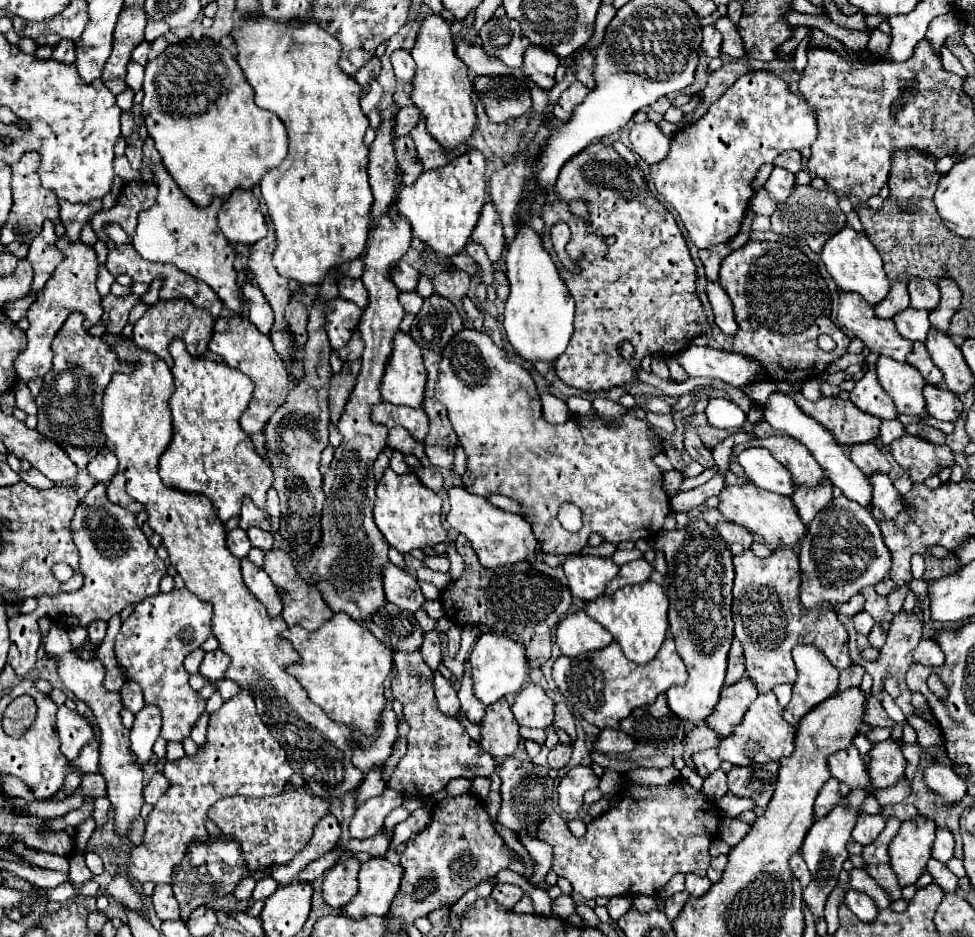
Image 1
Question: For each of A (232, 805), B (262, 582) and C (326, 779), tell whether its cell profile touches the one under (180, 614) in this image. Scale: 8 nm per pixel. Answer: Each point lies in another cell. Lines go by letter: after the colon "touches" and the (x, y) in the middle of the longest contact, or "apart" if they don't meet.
A: apart
B: apart
C: touches (204, 600)

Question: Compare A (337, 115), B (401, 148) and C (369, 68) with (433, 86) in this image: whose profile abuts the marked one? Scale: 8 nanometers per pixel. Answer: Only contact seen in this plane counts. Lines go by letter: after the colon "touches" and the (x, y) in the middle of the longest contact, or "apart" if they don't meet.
A: apart
B: apart
C: apart

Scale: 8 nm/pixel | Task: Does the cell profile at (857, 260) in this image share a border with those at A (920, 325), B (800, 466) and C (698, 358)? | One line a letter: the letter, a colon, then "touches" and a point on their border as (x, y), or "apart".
A: apart
B: apart
C: apart

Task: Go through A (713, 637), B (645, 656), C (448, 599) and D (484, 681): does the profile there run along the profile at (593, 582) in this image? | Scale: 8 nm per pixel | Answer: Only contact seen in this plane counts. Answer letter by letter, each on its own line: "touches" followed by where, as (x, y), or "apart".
A: apart
B: touches (593, 599)
C: touches (570, 590)
D: apart

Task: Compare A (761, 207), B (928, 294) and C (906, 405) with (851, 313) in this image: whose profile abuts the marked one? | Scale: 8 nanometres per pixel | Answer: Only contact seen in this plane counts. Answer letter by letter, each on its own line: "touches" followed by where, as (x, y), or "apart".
A: apart
B: apart
C: touches (892, 358)

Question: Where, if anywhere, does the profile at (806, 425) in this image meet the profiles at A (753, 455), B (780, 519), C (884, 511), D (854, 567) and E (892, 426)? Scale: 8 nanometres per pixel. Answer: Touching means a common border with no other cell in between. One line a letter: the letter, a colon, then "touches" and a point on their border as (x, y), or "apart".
A: apart
B: apart
C: touches (871, 492)
D: touches (855, 501)
E: apart

